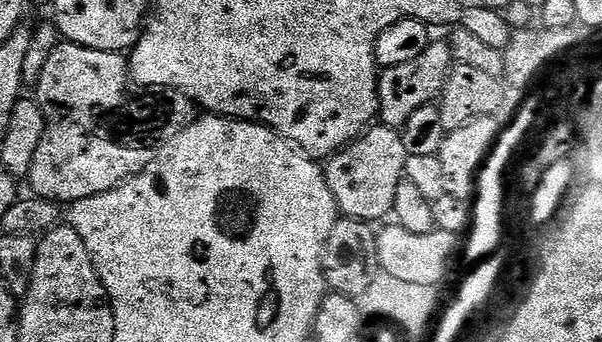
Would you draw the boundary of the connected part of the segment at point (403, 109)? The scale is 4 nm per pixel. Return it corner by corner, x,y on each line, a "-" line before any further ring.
435,39
416,58
416,62
404,62
400,66
383,68
378,72
378,110
381,123
388,128
401,129
412,118
412,113
420,106
433,104
442,95
442,87
452,67
450,45
445,39

